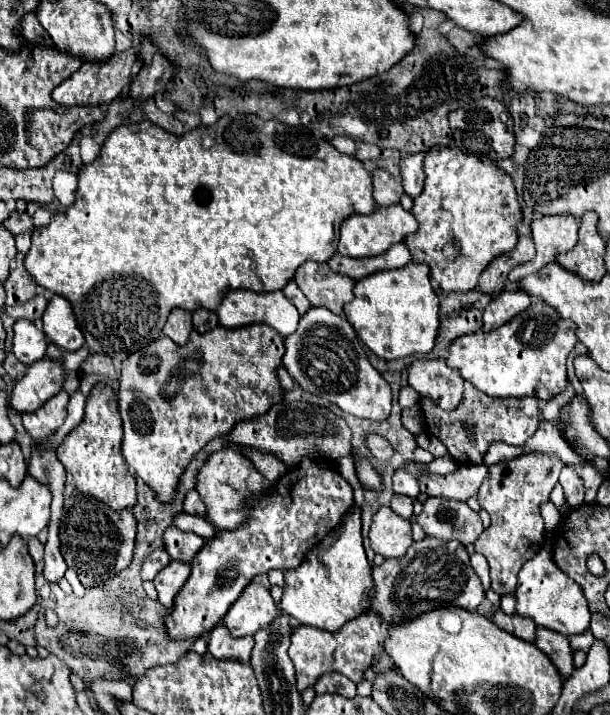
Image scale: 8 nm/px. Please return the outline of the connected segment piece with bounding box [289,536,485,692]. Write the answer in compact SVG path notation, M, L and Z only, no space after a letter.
M431 536L421 542L413 542L403 558L385 560L381 566L373 566L373 584L375 590L371 602L375 602L375 606L369 606L339 632L325 632L313 626L293 628L289 658L295 664L299 692L313 686L325 672L339 672L355 684L361 682L365 670L373 668L377 658L385 652L385 640L393 624L409 622L425 612L449 606L475 612L485 598L481 582L469 564L465 546L457 540L445 542Z

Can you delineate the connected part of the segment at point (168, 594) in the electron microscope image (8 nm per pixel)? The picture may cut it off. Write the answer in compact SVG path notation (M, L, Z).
M171 562L167 564L153 580L157 592L159 592L159 602L165 606L165 608L173 608L173 602L175 602L175 596L177 592L183 588L183 584L187 582L191 574L191 566L189 564L181 564L181 562Z

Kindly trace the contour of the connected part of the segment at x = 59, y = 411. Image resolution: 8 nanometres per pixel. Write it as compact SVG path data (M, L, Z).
M59 392L51 400L47 400L47 406L41 406L33 412L23 414L23 426L27 434L33 440L45 440L49 434L53 434L65 420L67 416L67 404L69 404L69 394Z

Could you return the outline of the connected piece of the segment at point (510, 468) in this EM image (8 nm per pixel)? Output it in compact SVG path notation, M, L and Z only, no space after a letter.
M539 452L521 454L509 462L489 466L477 498L481 508L489 512L491 526L475 540L475 552L487 558L491 568L491 588L501 596L515 594L521 566L541 548L545 524L539 514L539 504L549 500L549 494L557 484L563 466L565 464L557 460L557 456L545 456Z

